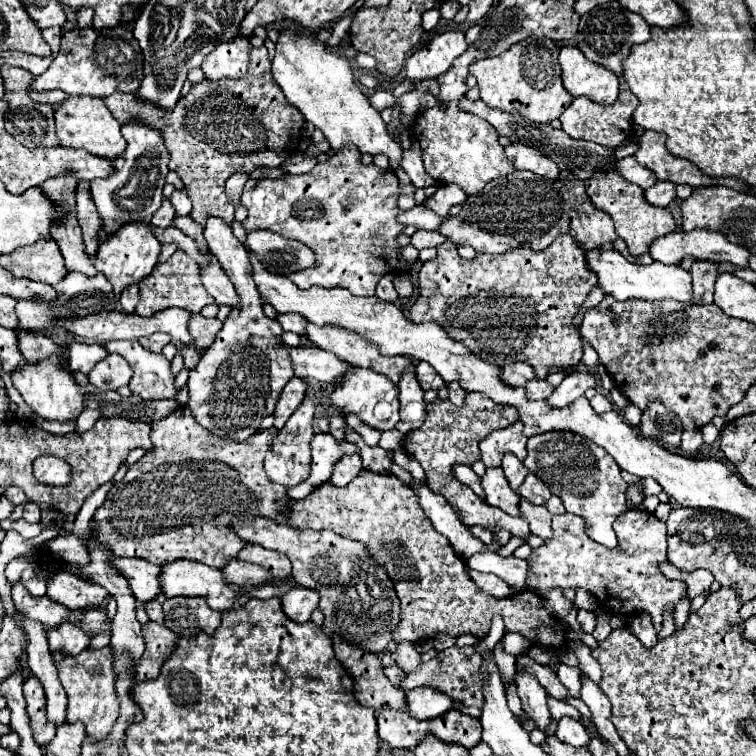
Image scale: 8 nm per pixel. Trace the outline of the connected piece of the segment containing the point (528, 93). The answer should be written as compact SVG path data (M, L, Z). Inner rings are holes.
M525 38L495 58L483 58L473 62L469 66L469 74L477 78L481 100L487 106L547 124L559 118L573 100L573 96L563 88L557 54L557 42L547 38Z

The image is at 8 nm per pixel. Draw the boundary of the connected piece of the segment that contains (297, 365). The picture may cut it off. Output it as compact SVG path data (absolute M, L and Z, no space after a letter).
M283 346L287 348L293 370L297 378L313 378L319 382L339 384L343 374L351 368L347 362L339 360L331 352L325 352L317 346Z

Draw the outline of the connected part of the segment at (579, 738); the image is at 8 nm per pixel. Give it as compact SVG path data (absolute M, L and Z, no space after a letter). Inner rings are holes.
M569 716L559 720L555 736L561 742L567 742L571 746L587 746L587 742L589 742L589 736L587 736L587 730L583 728L583 724L579 720L569 718Z

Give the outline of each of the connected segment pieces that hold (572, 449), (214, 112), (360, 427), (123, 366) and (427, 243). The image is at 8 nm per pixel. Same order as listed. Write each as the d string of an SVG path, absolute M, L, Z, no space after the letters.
M543 432L527 440L527 458L523 464L531 474L541 478L549 490L559 496L571 514L585 518L587 534L603 544L615 546L617 538L613 532L613 522L619 514L627 512L627 484L621 478L617 462L591 440L581 440L571 432Z
M265 46L251 50L251 64L245 78L219 82L203 80L201 84L193 84L191 92L169 112L123 92L113 92L103 98L103 102L119 122L139 118L163 132L171 156L169 169L181 176L193 202L191 218L201 226L205 226L209 216L221 216L231 224L235 208L225 198L225 180L235 172L253 172L259 166L281 166L297 150L305 126L301 112L297 112L297 108L285 100L281 88L273 84Z
M349 414L345 420L347 420L347 424L349 424L351 428L355 428L355 430L361 434L361 438L365 440L365 444L369 444L369 446L377 446L377 444L379 444L382 431L363 424L363 422L357 420L357 416L353 416L353 414Z
M107 354L89 372L89 382L93 386L97 386L99 390L117 390L119 386L129 384L131 376L133 376L133 372L131 372L129 364L121 356Z
M417 230L413 236L411 236L411 246L415 246L417 250L423 250L423 248L433 248L433 246L439 246L443 244L447 238L439 232L427 232L427 230Z

